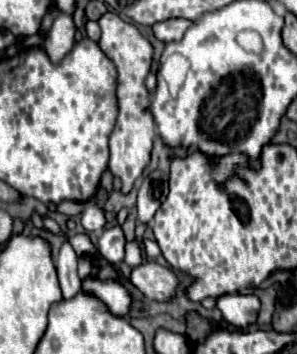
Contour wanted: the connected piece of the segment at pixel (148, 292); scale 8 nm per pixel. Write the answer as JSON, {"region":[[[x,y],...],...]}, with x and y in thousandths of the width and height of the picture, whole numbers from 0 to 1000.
{"region":[[[512,734],[451,757],[438,791],[485,825],[498,847],[525,853],[579,853],[606,802],[599,780],[572,757],[552,757]]]}

